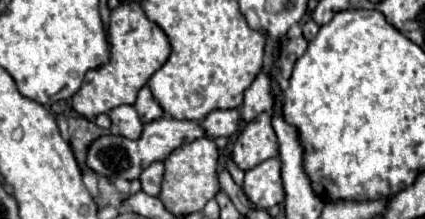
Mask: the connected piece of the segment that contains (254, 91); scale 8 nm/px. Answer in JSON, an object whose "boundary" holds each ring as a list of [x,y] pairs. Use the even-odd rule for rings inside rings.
{"boundary":[[[264,66],[254,82],[248,86],[244,92],[244,104],[240,108],[240,118],[242,122],[250,122],[262,112],[268,112],[274,106],[274,96],[272,96],[272,78],[268,66]]]}

